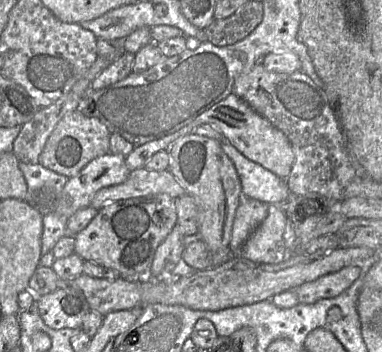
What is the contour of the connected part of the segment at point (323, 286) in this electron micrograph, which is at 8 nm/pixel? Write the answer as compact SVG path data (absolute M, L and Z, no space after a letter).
M359 265L347 266L314 281L303 283L294 290L299 303L312 304L321 299L337 297L354 283L360 273Z

